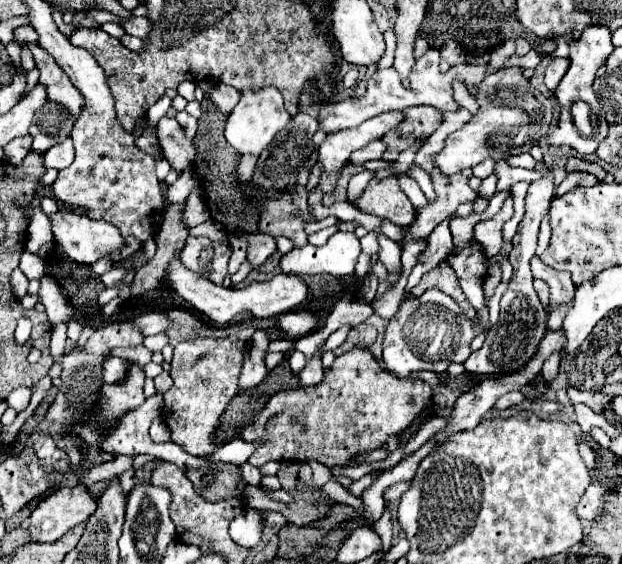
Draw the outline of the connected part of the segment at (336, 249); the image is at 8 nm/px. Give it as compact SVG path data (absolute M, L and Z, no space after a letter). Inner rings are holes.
M337 231L324 246L294 248L280 260L284 274L332 274L348 276L360 256L360 240L354 232Z

